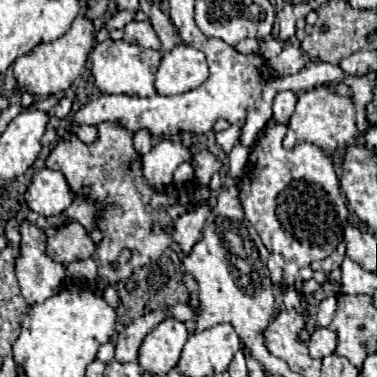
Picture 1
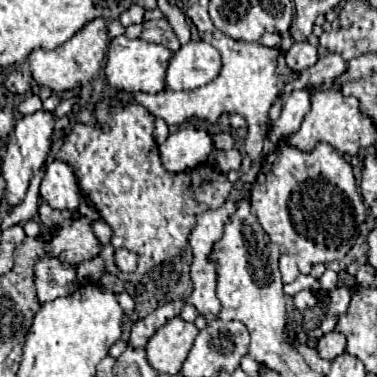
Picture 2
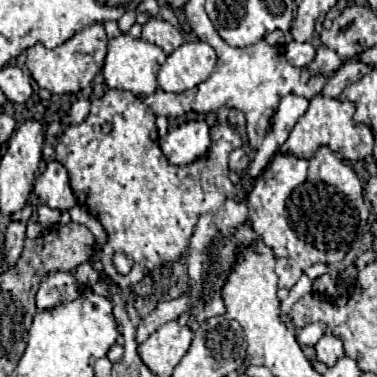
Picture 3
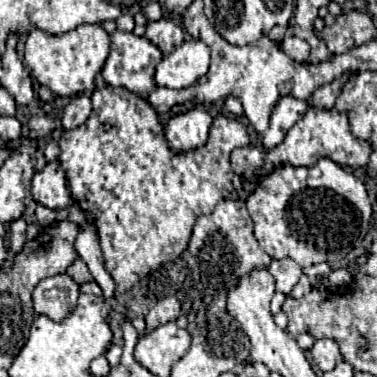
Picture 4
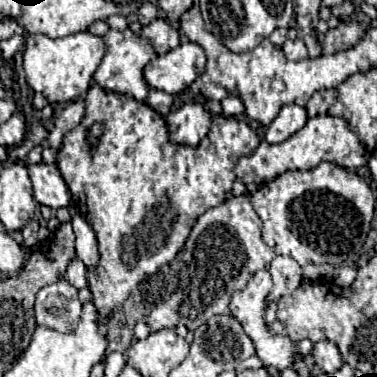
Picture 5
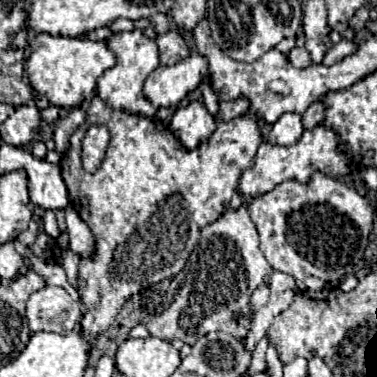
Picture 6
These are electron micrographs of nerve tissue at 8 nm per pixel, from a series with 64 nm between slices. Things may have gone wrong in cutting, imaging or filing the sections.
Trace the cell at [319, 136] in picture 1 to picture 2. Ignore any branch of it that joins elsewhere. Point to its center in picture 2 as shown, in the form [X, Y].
[337, 120]

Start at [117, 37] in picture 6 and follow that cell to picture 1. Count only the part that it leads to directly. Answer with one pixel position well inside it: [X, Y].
[118, 67]

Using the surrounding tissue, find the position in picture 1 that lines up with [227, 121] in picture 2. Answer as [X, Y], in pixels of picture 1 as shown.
[211, 125]

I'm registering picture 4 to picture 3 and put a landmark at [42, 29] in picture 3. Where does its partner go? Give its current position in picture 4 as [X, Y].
[42, 21]

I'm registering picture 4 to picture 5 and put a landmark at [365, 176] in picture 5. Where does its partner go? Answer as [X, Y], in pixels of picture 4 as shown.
[362, 177]

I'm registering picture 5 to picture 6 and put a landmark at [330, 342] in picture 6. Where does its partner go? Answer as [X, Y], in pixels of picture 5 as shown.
[334, 329]

